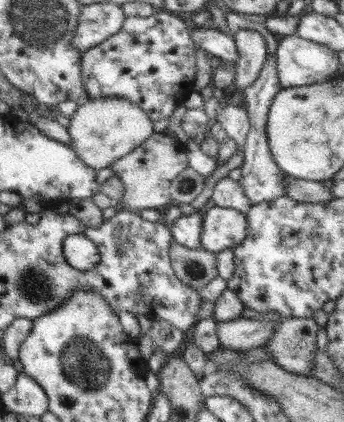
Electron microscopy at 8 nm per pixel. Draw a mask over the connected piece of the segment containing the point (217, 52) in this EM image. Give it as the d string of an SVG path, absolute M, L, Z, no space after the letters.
M191 24L190 27L190 35L195 46L205 50L209 56L215 58L215 61L226 60L226 62L233 62L236 67L238 52L234 36L228 36L219 28L204 29Z

